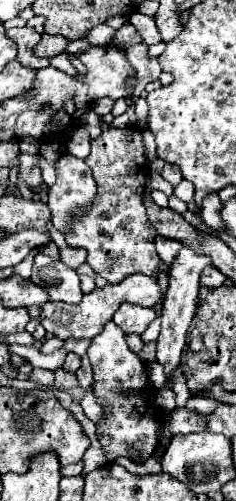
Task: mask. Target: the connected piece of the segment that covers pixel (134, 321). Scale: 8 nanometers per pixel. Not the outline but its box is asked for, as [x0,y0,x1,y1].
[112,303,156,335]

